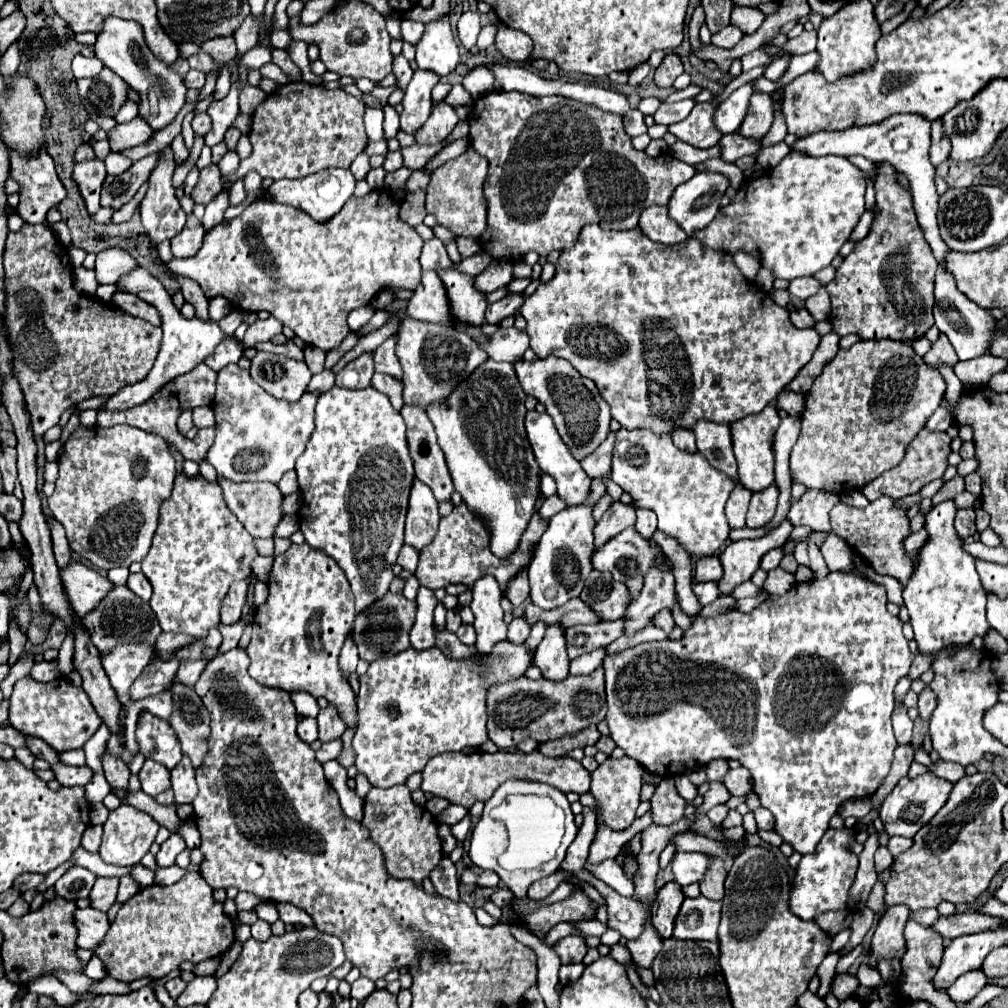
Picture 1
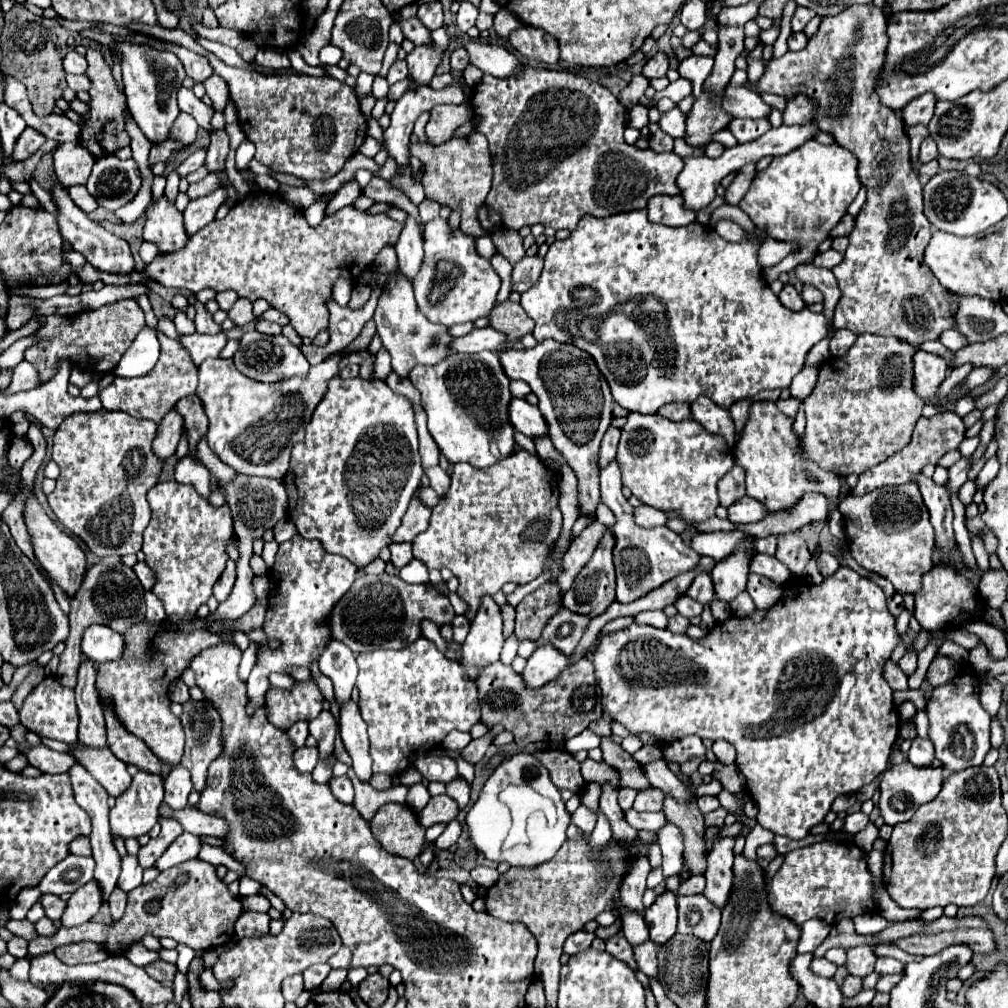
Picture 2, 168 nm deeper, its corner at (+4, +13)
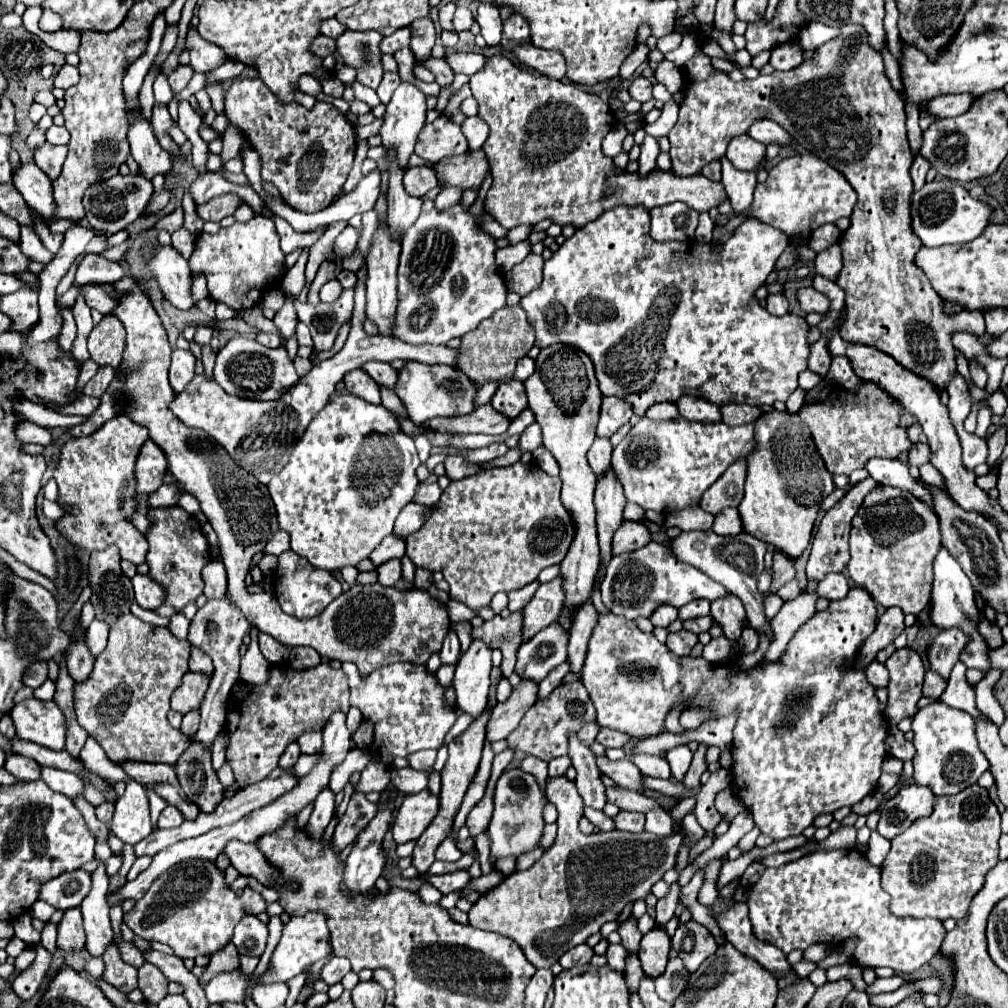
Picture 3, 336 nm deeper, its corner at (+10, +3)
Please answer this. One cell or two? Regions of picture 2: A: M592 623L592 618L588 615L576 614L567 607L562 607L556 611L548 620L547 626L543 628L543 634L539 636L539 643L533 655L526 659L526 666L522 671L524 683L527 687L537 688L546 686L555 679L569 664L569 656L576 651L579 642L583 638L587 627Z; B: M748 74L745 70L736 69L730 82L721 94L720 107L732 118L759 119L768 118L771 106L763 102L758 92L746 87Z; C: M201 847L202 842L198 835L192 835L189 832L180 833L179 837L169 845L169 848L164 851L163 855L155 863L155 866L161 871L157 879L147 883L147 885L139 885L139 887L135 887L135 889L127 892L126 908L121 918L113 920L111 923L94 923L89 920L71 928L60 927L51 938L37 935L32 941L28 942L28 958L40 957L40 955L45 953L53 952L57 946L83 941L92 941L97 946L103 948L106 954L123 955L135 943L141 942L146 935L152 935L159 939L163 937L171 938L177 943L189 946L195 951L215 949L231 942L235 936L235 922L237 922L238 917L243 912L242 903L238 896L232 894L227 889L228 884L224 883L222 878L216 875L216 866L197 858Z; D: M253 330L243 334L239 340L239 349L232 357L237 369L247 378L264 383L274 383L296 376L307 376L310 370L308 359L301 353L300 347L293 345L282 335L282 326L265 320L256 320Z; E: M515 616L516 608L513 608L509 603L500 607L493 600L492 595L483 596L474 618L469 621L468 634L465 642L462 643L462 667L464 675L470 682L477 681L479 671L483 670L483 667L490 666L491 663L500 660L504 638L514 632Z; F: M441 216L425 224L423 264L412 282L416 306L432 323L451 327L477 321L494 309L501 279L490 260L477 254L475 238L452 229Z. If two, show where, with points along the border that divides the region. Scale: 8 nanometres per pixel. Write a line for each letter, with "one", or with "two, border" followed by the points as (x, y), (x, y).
A: two, border (539, 643), (549, 641), (568, 656)
B: one
C: two, border (196, 858), (183, 860), (161, 871)
D: two, border (253, 329), (264, 334), (280, 334)
E: two, border (500, 607), (502, 622), (504, 637)
F: one

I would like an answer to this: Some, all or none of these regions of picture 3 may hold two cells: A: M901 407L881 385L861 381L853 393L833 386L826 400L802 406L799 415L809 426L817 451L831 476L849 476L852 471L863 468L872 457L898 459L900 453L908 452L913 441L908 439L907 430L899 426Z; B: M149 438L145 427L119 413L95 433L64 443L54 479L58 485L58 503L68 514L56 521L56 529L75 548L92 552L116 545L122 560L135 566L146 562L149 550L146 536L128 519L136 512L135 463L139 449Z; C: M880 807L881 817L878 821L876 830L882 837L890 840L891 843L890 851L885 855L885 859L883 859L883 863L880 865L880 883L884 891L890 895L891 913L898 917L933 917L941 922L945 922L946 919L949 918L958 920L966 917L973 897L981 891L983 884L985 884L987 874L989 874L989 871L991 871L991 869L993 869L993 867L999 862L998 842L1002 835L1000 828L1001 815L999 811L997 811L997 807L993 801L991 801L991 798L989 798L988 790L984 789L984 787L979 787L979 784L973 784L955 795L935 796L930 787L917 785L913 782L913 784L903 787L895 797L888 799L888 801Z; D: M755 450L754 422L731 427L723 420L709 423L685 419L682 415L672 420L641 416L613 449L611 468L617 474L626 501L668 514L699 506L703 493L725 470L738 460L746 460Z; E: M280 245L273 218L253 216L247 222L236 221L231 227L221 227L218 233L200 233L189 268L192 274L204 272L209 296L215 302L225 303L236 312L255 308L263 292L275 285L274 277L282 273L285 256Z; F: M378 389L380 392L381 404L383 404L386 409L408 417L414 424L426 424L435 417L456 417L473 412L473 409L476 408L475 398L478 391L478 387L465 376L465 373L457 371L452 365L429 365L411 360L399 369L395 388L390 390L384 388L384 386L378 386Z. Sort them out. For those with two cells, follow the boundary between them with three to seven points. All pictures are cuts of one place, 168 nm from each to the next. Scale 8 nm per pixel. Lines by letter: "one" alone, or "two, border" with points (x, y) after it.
A: one
B: one
C: two, border (936, 796), (933, 802), (933, 809), (927, 816), (917, 818), (905, 830), (889, 839)
D: one
E: one
F: two, border (391, 390), (400, 400), (406, 415)

